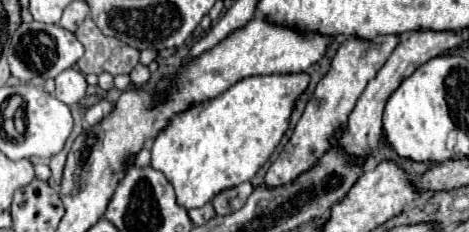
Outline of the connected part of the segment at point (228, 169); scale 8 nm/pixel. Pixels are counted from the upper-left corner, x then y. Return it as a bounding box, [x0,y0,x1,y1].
[151,73,309,209]

